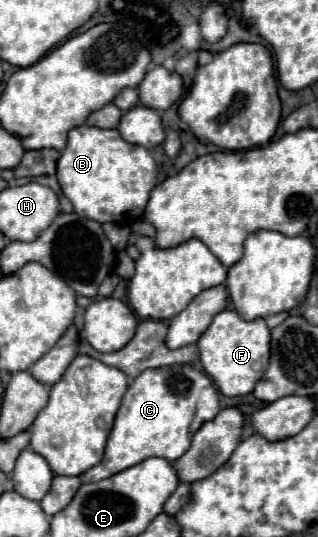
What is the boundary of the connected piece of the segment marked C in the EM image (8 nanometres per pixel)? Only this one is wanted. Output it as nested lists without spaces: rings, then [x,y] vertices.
[[[176,364],[164,368],[144,370],[128,386],[122,406],[116,414],[114,428],[108,436],[104,458],[98,466],[90,468],[80,476],[82,484],[110,478],[112,474],[126,470],[150,456],[166,458],[168,462],[178,460],[190,446],[192,434],[220,410],[218,392],[206,372],[190,366]]]

